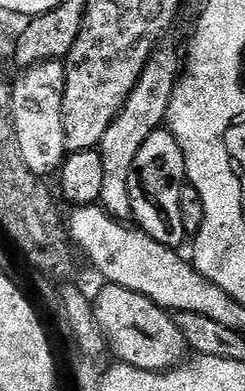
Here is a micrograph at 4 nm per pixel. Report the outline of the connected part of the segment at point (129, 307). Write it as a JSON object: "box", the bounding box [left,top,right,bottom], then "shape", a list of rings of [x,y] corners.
{"box":[93,283,188,373],"shape":[[[109,283],[101,286],[103,289],[98,294],[93,294],[94,314],[98,320],[100,331],[106,337],[106,344],[109,352],[115,353],[117,360],[123,365],[131,365],[144,371],[153,373],[165,373],[167,369],[173,369],[183,364],[185,353],[188,353],[188,346],[184,335],[180,335],[180,327],[177,320],[167,310],[162,309],[152,299],[140,295],[136,291],[128,291],[128,287],[120,287]]]}

